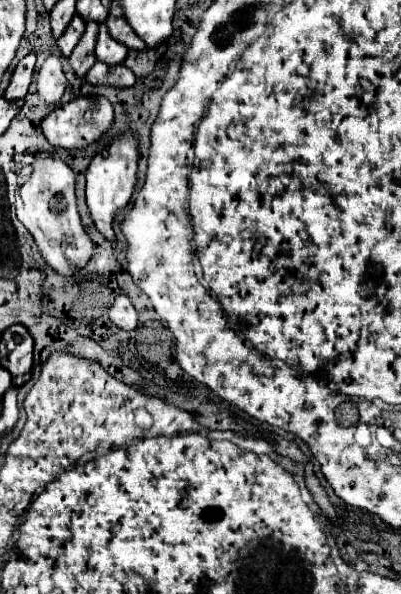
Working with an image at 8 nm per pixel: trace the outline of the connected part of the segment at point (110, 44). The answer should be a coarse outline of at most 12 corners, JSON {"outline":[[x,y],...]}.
{"outline":[[101,25],[95,55],[109,67],[123,65],[127,47]]}

